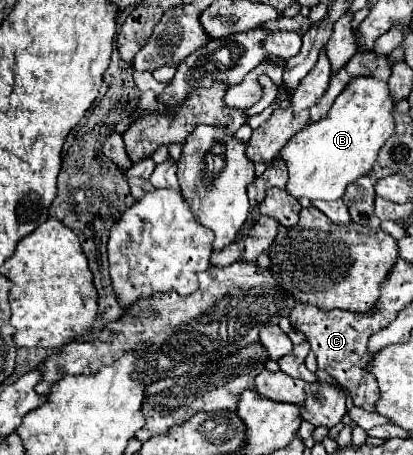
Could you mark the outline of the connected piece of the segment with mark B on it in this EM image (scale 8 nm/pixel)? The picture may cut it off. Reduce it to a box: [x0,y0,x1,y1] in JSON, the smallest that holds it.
[275,77,393,199]

